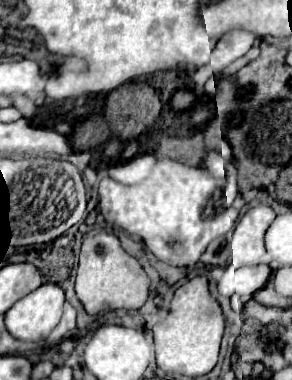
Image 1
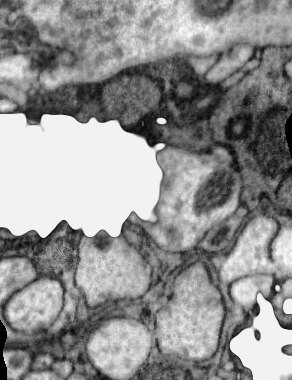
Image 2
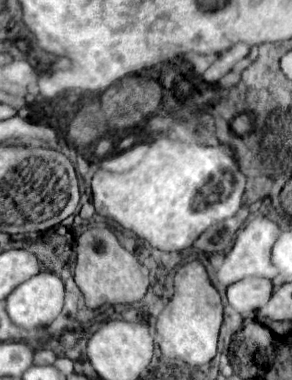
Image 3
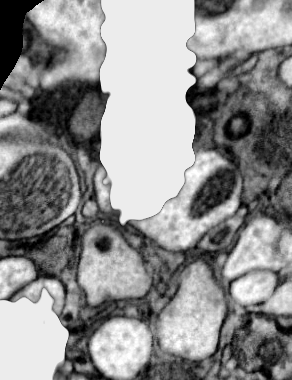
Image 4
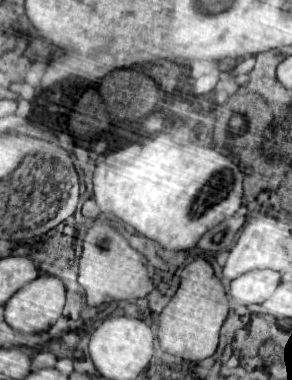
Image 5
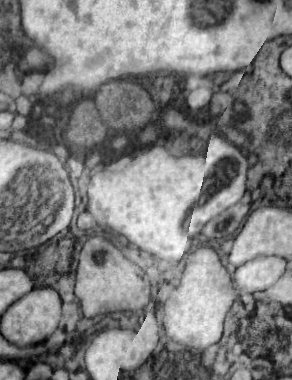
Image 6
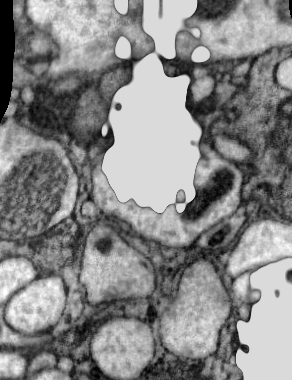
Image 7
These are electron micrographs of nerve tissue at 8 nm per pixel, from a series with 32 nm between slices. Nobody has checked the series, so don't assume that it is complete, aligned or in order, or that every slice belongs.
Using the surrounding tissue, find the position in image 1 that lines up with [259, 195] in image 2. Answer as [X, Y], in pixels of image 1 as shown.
[257, 186]

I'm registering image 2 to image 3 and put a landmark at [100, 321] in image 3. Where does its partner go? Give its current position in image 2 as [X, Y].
[101, 318]

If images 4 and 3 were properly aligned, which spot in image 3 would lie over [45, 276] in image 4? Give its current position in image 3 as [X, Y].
[46, 271]

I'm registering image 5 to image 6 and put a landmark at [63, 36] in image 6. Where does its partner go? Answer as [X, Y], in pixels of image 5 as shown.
[67, 24]

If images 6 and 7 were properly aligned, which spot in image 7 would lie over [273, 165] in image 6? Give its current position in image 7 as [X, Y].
[269, 177]

